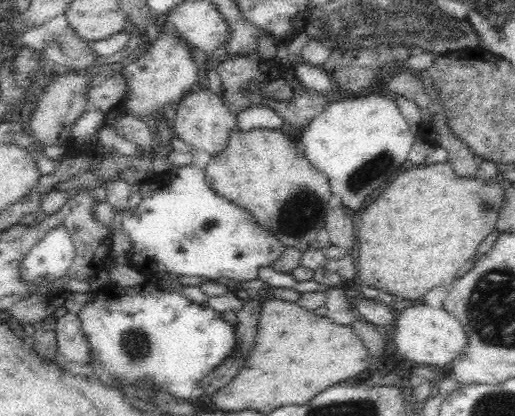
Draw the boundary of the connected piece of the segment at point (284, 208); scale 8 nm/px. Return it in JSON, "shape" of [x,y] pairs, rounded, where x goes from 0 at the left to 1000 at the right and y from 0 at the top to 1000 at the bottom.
{"shape":[[[458,308],[449,315],[439,358],[412,377],[400,397],[398,425],[404,450],[485,512],[485,524],[509,550],[520,550],[553,596],[590,603],[598,591],[616,587],[619,560],[631,550],[633,493],[643,471],[637,423],[614,409],[579,349],[544,313],[509,308],[466,315]]]}

